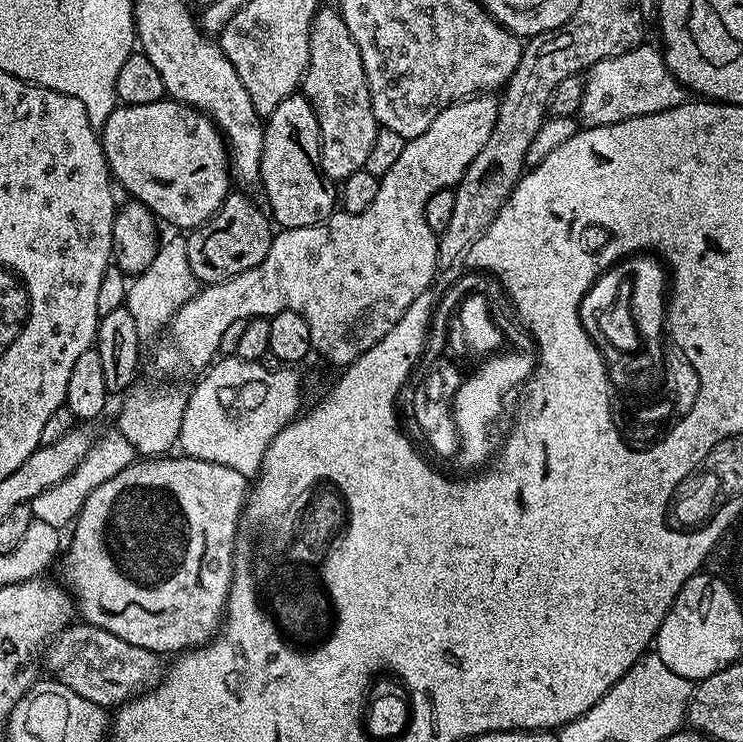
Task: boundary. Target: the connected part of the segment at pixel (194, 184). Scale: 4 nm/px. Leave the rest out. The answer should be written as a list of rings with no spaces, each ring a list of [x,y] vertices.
[[[165,98],[158,102],[146,102],[146,106],[118,106],[110,118],[106,118],[99,137],[113,181],[119,187],[121,184],[131,199],[145,204],[153,216],[163,223],[165,220],[173,224],[176,230],[191,230],[207,222],[222,206],[233,187],[230,153],[224,137],[220,135],[220,129],[209,116],[188,104],[179,104],[177,100]]]

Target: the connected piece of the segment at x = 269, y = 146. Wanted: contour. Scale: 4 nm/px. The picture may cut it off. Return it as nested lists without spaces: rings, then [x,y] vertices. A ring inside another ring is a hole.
[[[303,94],[286,98],[276,107],[274,114],[266,117],[259,187],[264,188],[271,219],[281,229],[322,224],[337,211],[337,189],[320,165],[318,118]]]

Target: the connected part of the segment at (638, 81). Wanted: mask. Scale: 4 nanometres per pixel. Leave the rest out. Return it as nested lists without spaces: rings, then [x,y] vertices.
[[[642,42],[614,58],[593,64],[584,76],[584,93],[578,120],[585,128],[610,126],[646,114],[658,114],[685,103],[686,89],[670,74],[664,53],[655,43]]]

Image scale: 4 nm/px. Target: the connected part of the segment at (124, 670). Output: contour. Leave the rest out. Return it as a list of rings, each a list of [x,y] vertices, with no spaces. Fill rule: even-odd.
[[[73,622],[49,643],[42,656],[43,663],[48,663],[52,671],[51,679],[57,684],[64,684],[74,694],[82,694],[105,710],[139,696],[141,692],[155,688],[162,679],[161,657],[142,646],[130,646],[122,642],[110,630],[102,630],[93,624]]]

